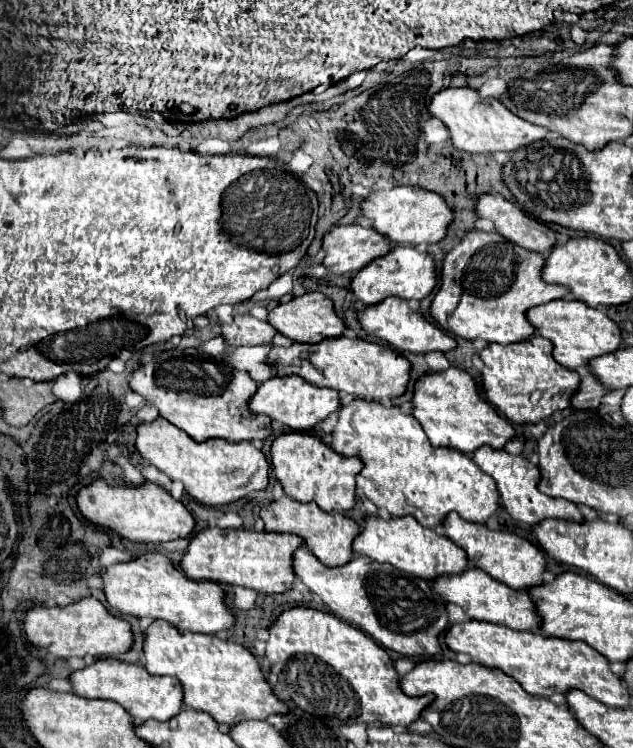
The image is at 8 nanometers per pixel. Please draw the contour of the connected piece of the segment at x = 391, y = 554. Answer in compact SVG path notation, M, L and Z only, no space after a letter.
M411 514L391 520L381 520L379 516L367 516L361 534L353 542L353 552L357 556L369 556L375 562L387 562L397 570L417 574L419 578L425 578L429 582L441 576L461 574L469 566L465 550L461 550L447 536L439 536L435 530L423 528Z

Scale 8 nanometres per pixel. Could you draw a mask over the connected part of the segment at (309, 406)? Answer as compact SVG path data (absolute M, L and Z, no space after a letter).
M277 376L277 378L271 378L271 380L263 382L257 388L257 392L253 394L253 398L249 400L249 408L255 414L265 414L271 420L283 422L285 426L289 426L293 430L299 430L299 432L311 430L313 426L323 422L329 414L337 412L339 406L341 406L341 402L339 402L339 392L337 390L313 386L313 384L305 382L299 376L281 376L281 378Z

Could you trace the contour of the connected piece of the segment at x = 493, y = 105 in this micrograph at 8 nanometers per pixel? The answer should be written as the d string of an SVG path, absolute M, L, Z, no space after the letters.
M447 88L433 96L429 104L429 114L447 124L451 132L453 146L471 154L493 154L493 152L513 152L521 146L529 146L539 140L547 140L547 130L513 114L497 98L481 98L473 88Z

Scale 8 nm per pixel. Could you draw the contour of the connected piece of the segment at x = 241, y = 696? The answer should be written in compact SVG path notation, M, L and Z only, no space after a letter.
M155 620L147 628L145 636L145 646L143 646L143 658L149 674L167 674L175 676L185 690L185 706L207 712L211 714L219 724L229 724L235 726L243 720L267 720L271 714L289 714L289 706L281 702L273 688L267 684L265 676L259 670L259 664L255 656L243 648L241 644L235 642L223 642L217 636L207 636L207 634L197 634L197 632L179 632L165 620Z

